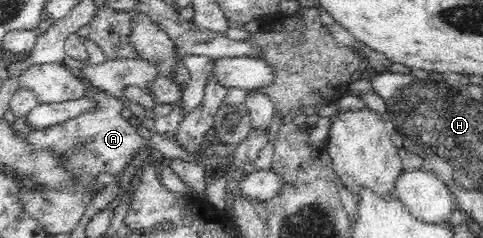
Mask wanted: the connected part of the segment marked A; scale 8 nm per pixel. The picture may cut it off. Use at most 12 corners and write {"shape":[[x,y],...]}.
{"shape":[[93,89],[94,112],[35,133],[87,175],[120,175],[149,144],[123,101]]}

